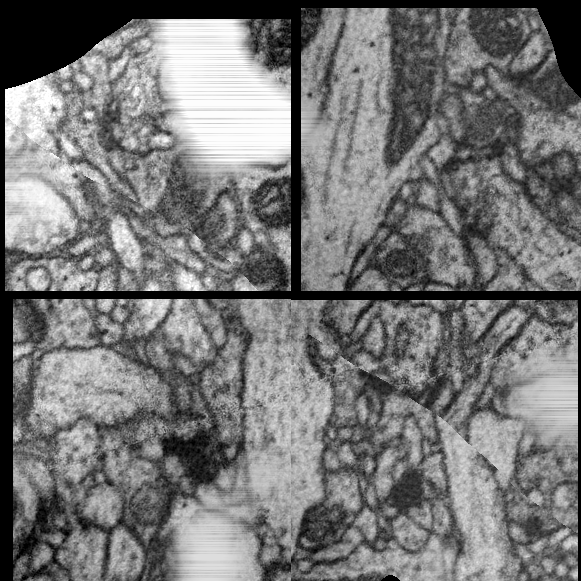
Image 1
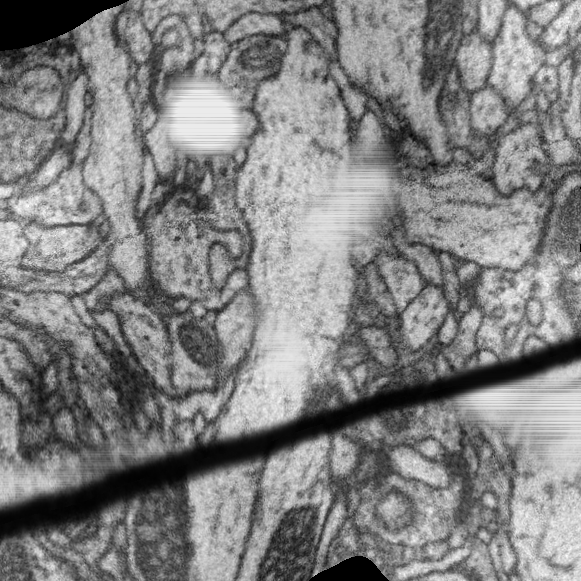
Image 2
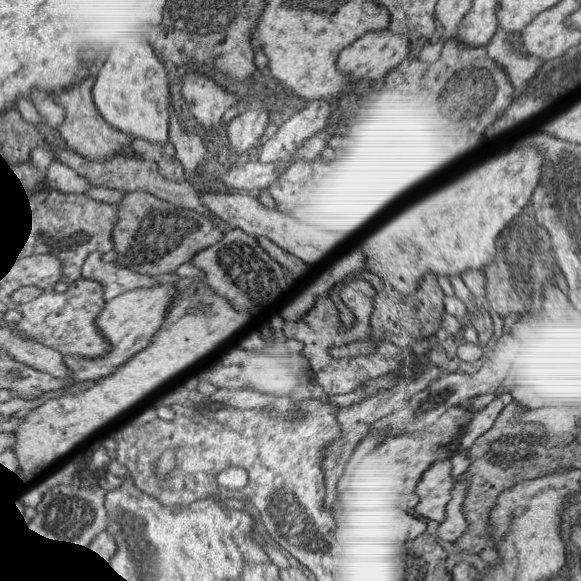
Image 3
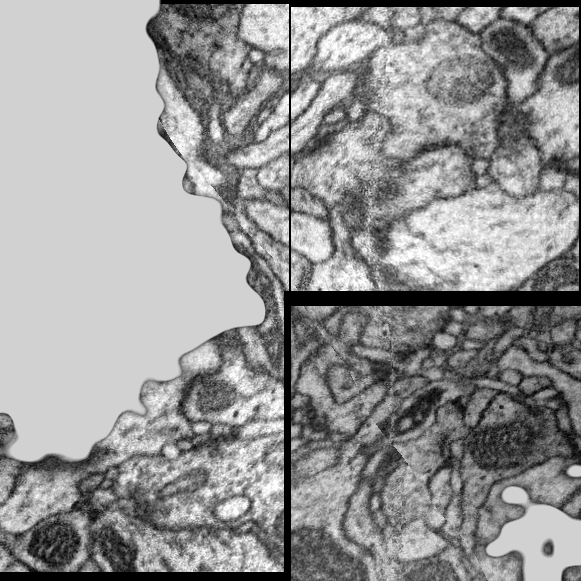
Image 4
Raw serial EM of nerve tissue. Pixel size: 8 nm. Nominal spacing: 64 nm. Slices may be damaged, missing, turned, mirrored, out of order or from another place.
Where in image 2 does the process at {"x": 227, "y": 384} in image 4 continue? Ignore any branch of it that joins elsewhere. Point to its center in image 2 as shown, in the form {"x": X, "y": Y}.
{"x": 144, "y": 330}

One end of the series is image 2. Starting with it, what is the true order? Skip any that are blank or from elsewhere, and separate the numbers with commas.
2, 1, 3, 4

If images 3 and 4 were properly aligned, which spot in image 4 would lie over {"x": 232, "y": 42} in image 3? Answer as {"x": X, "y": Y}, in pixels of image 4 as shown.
{"x": 231, "y": 33}

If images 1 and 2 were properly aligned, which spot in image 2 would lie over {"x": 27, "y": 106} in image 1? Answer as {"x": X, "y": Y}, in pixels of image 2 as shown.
{"x": 551, "y": 521}

